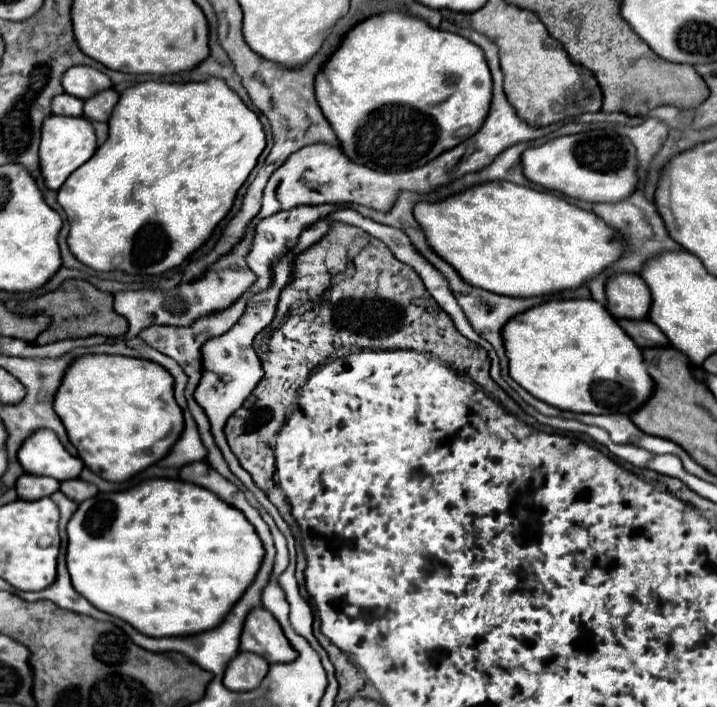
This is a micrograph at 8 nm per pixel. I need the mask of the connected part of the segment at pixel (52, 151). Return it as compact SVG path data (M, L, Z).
M50 115L42 123L42 143L40 143L40 169L46 181L46 187L58 191L66 177L84 165L96 151L96 135L94 127L84 117L58 117Z

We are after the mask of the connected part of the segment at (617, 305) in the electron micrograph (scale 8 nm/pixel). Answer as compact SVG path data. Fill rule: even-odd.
M616 273L606 281L606 309L616 319L646 319L650 291L640 275Z

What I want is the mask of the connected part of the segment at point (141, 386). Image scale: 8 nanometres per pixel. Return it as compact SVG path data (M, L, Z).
M82 355L72 361L52 401L56 415L62 419L70 443L78 449L78 457L88 469L106 481L126 481L142 469L162 459L180 437L184 419L174 401L174 379L158 363L124 355Z

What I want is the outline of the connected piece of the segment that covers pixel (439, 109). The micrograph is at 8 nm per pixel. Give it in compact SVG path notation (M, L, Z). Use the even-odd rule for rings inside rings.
M386 11L386 13L378 13L378 15L372 15L372 17L356 23L346 33L346 37L342 39L338 49L330 55L330 59L316 73L314 93L316 93L316 101L318 101L324 117L328 119L328 123L332 125L336 137L340 141L340 149L344 151L344 155L350 161L378 169L378 171L406 171L406 169L422 167L424 163L432 161L436 155L456 147L458 143L462 143L466 137L474 135L480 129L480 125L484 123L484 119L488 115L488 107L490 107L490 99L492 99L492 77L490 77L490 69L488 69L482 49L478 45L474 45L472 41L468 41L456 33L450 33L450 31L434 29L418 17L412 17L412 15L406 15L400 11Z

